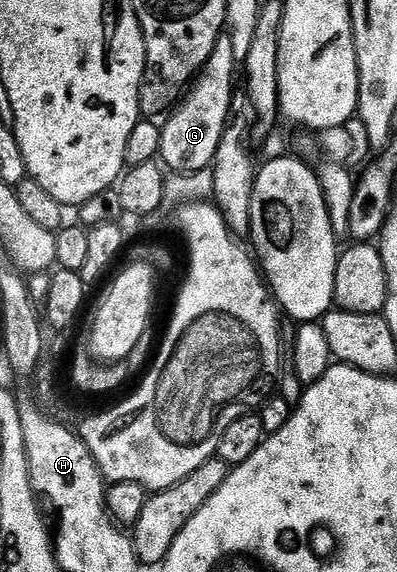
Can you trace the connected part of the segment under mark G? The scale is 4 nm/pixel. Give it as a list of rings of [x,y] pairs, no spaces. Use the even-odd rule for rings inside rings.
[[[222,34],[210,58],[195,77],[194,83],[183,93],[182,99],[171,115],[163,121],[160,129],[159,159],[165,169],[176,174],[197,172],[209,167],[215,161],[218,142],[228,127],[230,119],[228,111],[233,111],[234,108],[232,75],[235,72],[236,44],[228,34]]]

